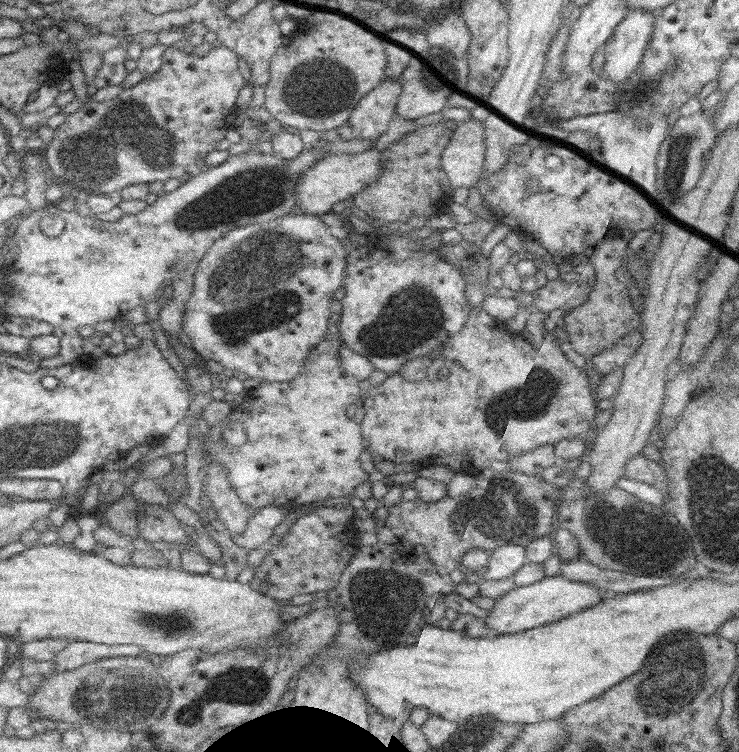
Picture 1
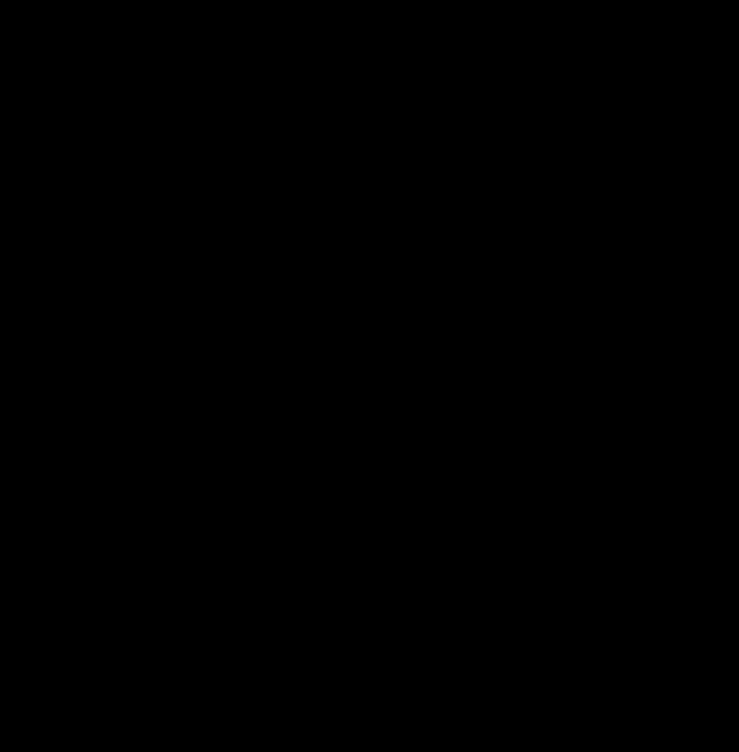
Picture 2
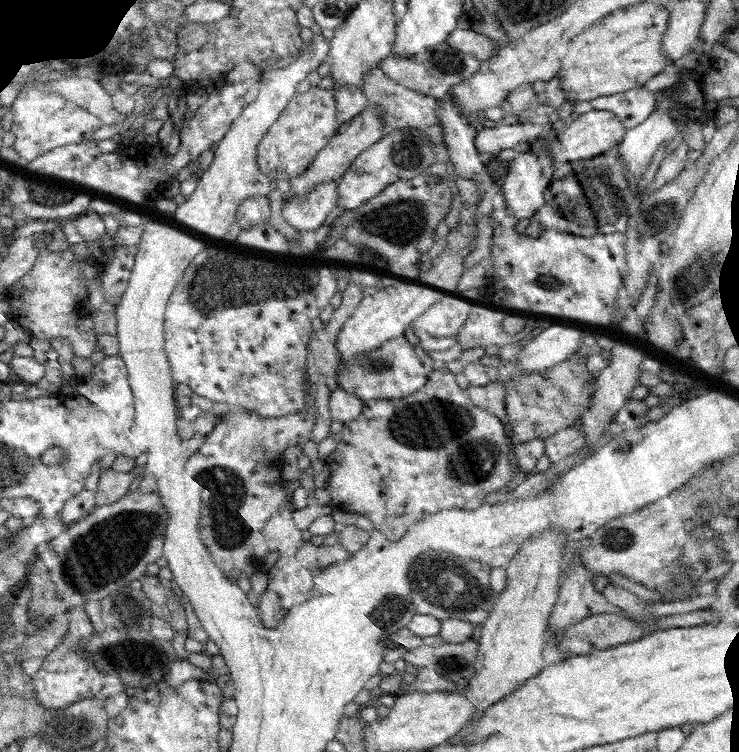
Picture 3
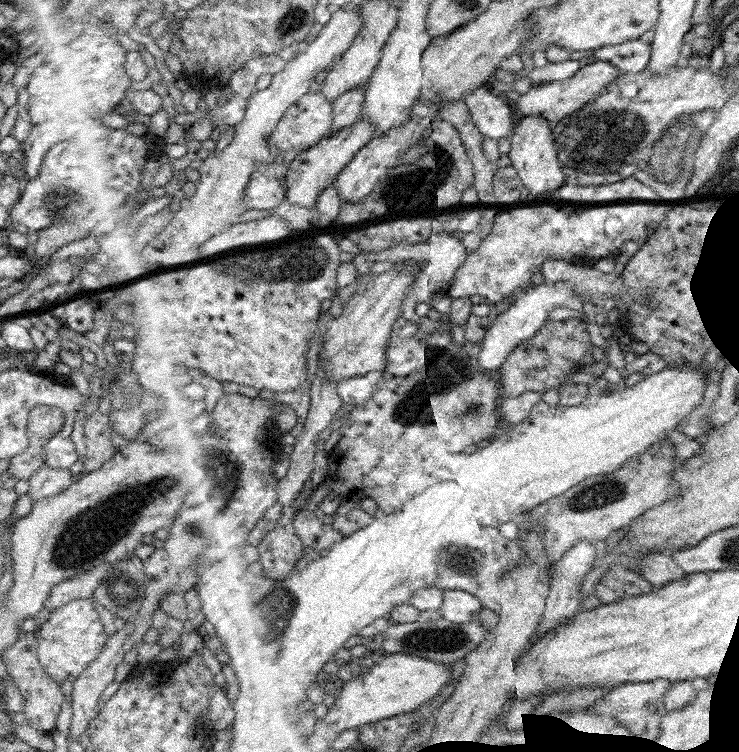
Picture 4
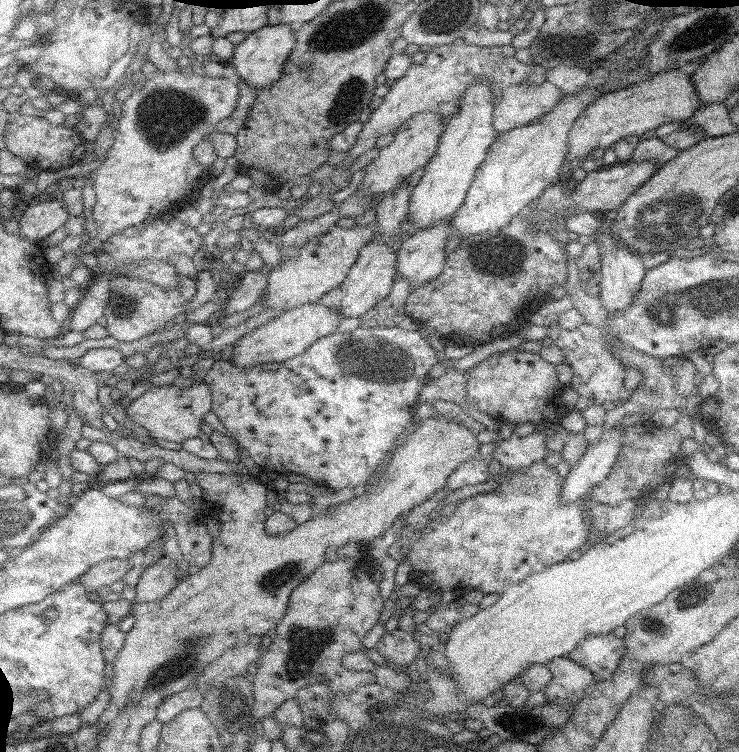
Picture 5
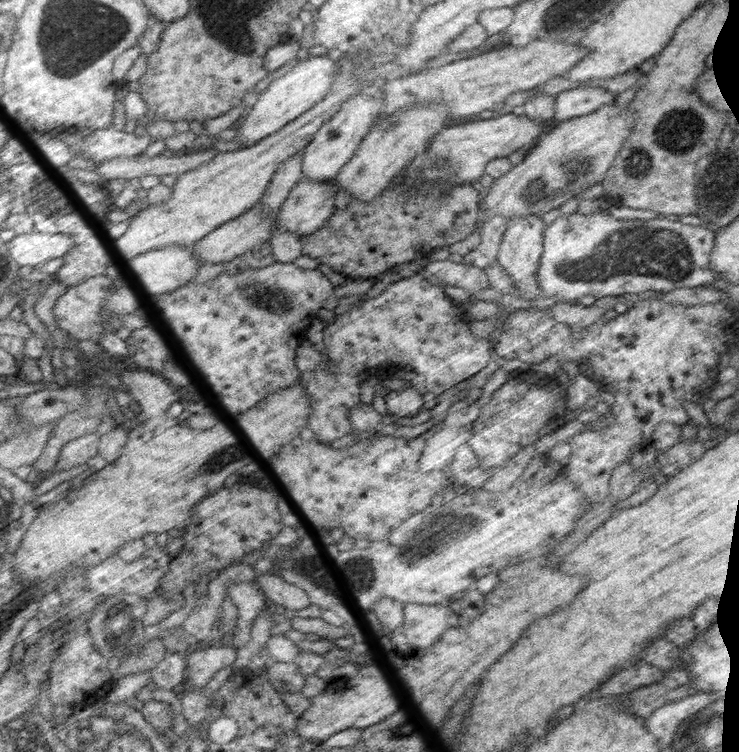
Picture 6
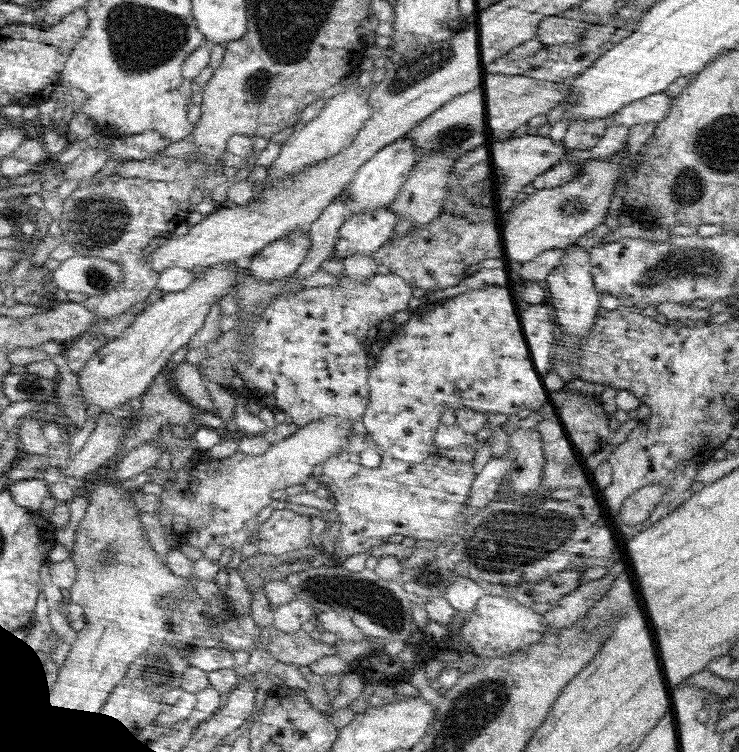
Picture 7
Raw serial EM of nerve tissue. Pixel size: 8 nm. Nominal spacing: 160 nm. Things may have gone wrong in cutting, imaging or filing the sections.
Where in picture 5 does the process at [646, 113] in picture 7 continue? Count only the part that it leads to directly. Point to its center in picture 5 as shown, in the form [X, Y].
[670, 96]

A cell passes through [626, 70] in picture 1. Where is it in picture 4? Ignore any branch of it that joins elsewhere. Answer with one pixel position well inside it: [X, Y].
[552, 101]

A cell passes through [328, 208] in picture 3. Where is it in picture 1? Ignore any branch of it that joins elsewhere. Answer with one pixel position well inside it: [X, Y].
[376, 112]

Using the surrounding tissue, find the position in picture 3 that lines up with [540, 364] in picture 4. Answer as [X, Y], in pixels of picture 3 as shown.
[538, 415]

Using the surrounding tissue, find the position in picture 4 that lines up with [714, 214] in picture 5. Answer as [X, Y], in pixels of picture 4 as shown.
[641, 144]

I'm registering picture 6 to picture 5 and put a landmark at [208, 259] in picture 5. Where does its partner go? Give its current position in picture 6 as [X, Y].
[103, 180]

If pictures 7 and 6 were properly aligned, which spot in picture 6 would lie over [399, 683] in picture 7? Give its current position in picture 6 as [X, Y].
[356, 656]

